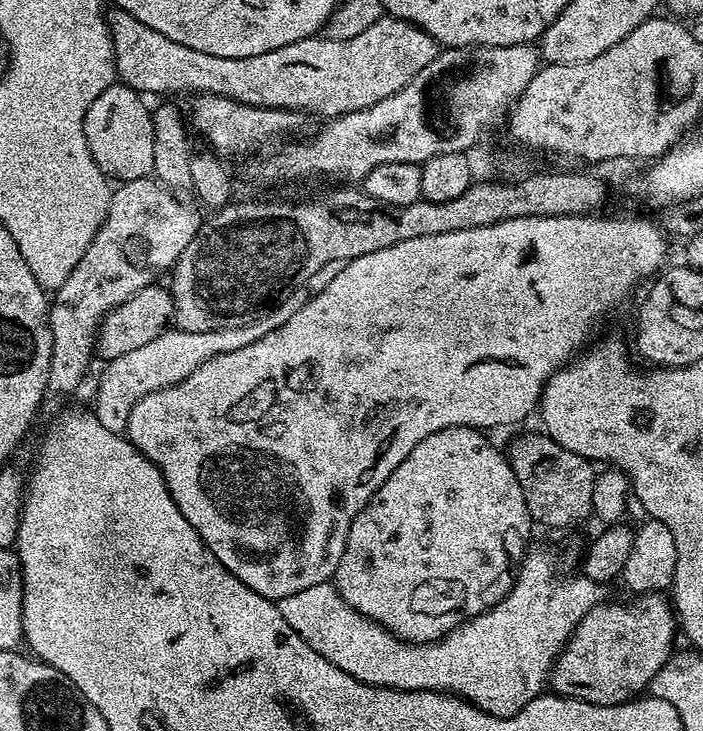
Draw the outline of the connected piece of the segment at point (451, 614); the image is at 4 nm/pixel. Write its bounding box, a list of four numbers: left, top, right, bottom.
[334,426,534,644]

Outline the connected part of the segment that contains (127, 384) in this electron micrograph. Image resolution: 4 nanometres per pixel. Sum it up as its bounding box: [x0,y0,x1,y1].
[94,287,309,433]

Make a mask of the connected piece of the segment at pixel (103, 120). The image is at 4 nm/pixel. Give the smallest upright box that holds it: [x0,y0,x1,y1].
[86,86,154,181]

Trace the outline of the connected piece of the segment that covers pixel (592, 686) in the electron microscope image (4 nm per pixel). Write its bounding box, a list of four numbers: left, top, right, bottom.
[550,592,678,706]

